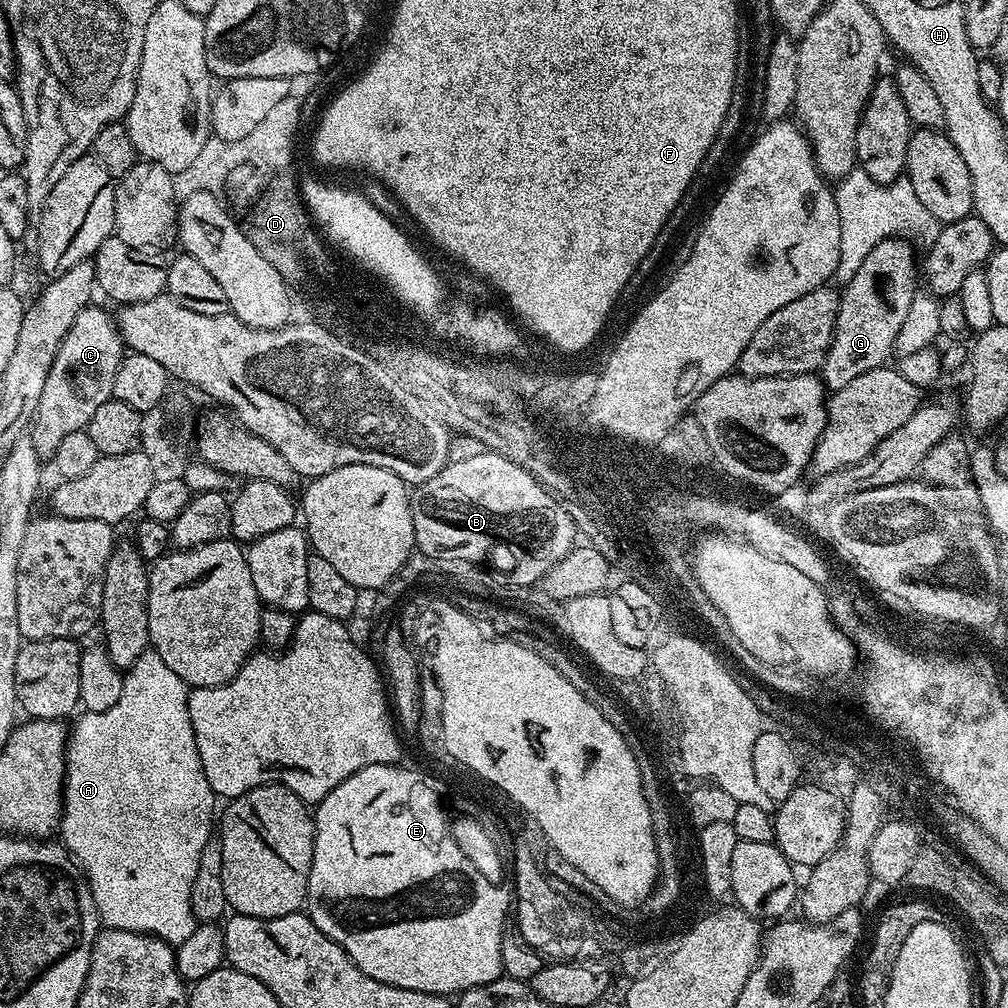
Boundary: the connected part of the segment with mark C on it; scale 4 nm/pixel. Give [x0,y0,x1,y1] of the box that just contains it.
[30,307,126,462]

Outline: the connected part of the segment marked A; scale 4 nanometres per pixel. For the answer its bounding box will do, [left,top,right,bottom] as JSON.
[58,650,218,946]

